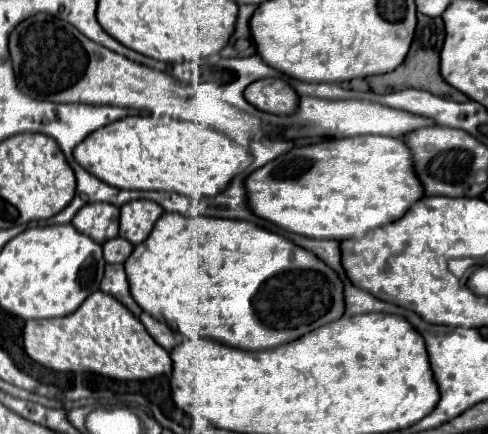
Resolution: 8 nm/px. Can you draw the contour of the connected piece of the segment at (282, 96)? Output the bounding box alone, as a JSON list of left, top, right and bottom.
[245,78,297,116]

